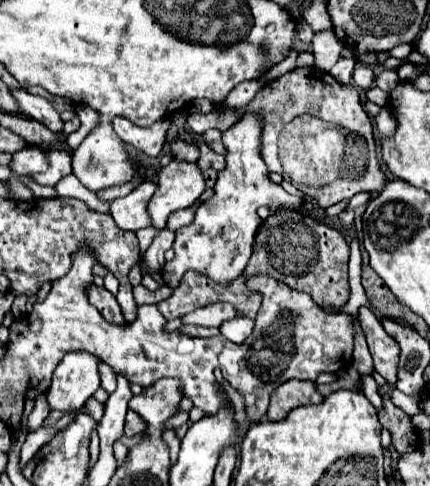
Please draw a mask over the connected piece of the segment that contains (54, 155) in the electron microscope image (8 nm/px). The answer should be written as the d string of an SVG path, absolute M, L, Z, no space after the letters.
M49 151L51 167L45 173L33 175L39 185L57 185L57 181L71 173L71 155L67 151Z

